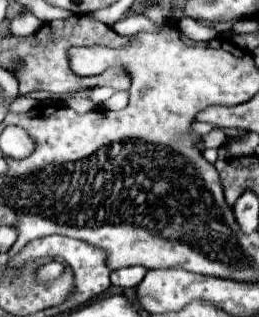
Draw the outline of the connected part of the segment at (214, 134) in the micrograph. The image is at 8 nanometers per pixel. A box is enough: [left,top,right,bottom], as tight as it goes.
[201,129,225,151]

